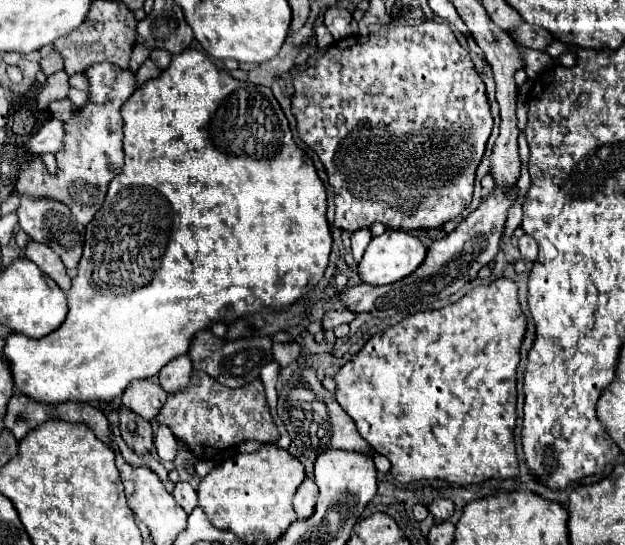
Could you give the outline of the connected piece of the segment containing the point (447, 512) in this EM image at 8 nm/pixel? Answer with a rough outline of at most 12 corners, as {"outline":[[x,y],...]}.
{"outline":[[436,498],[428,506],[438,522],[454,514],[450,498]]}

